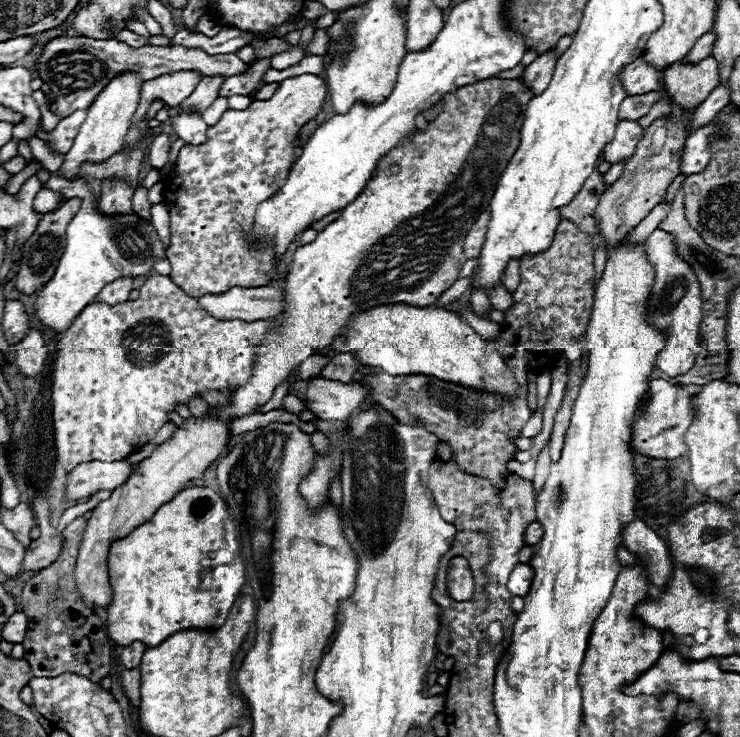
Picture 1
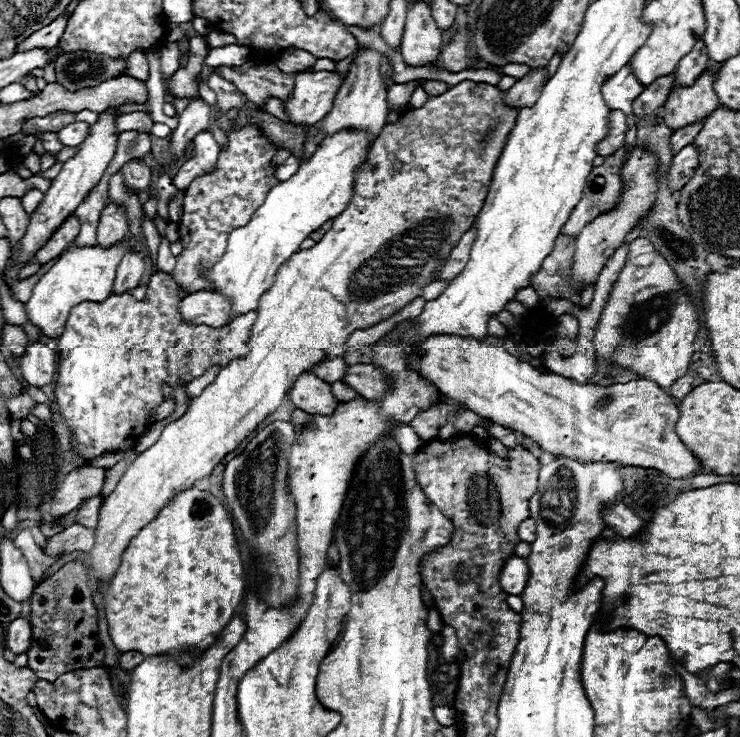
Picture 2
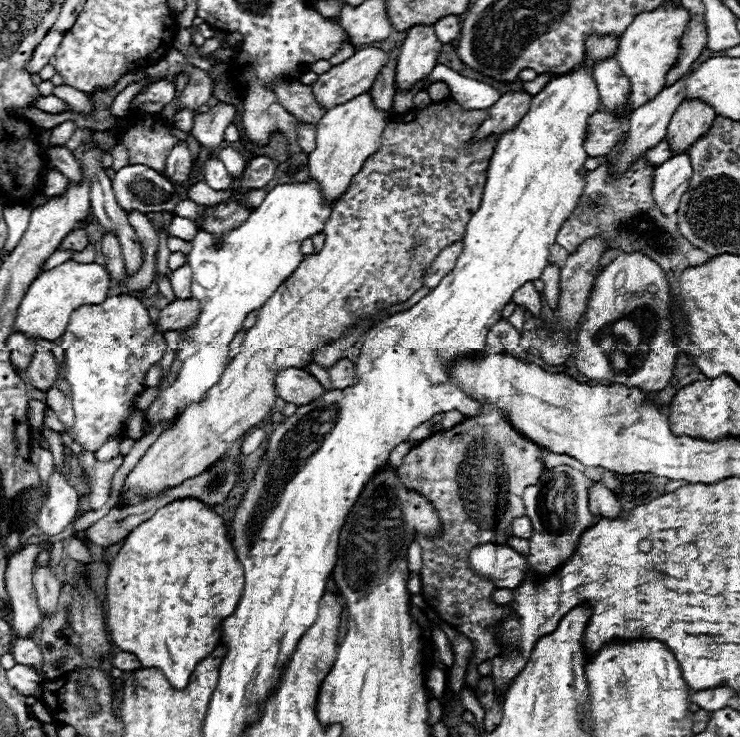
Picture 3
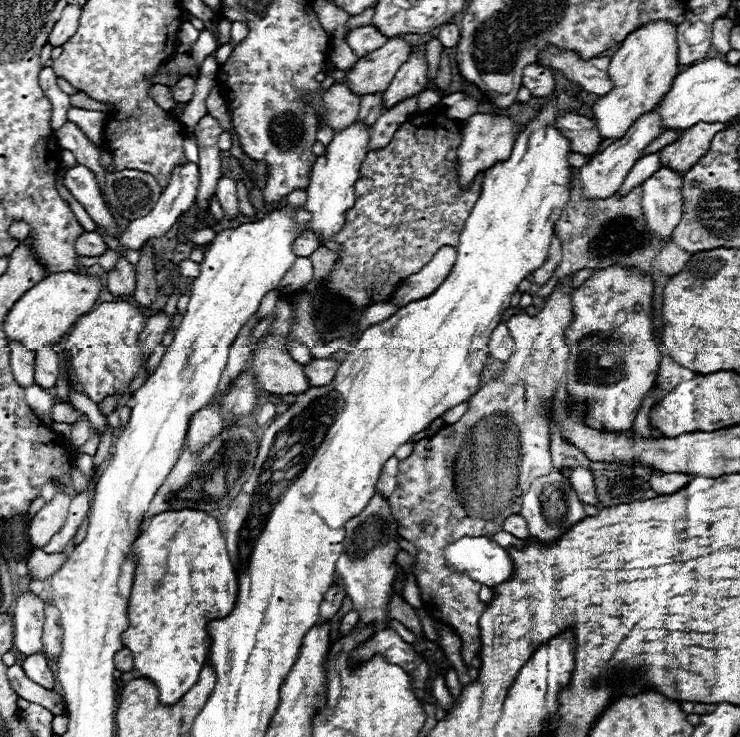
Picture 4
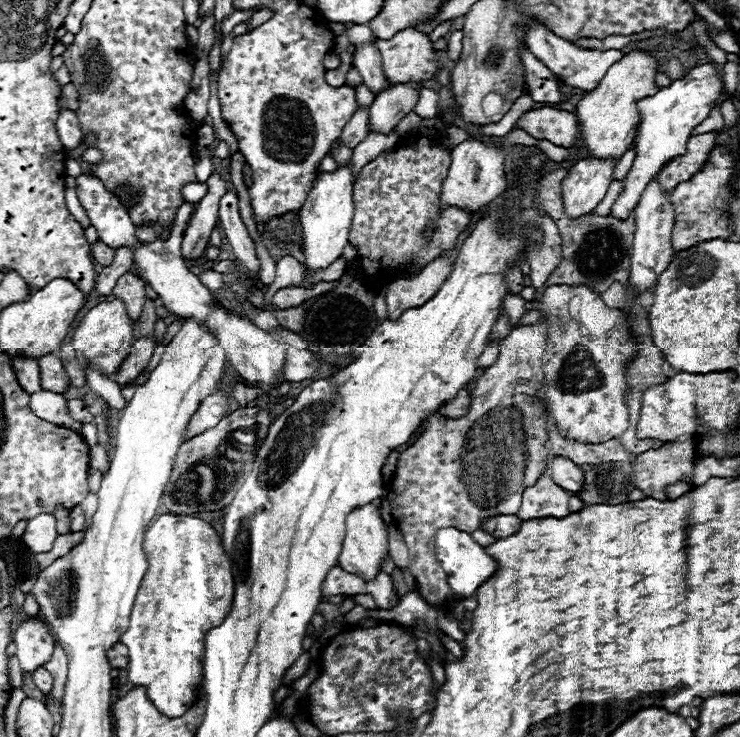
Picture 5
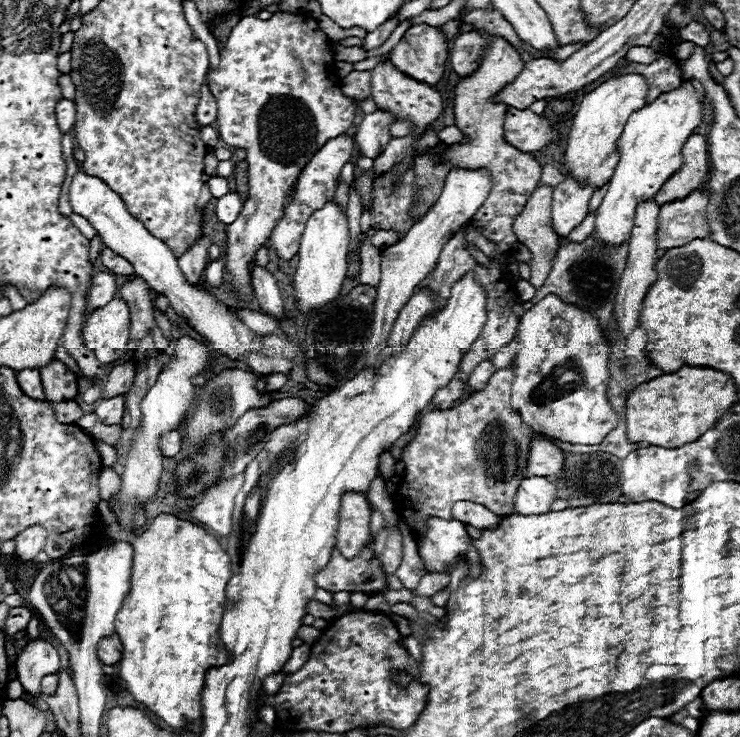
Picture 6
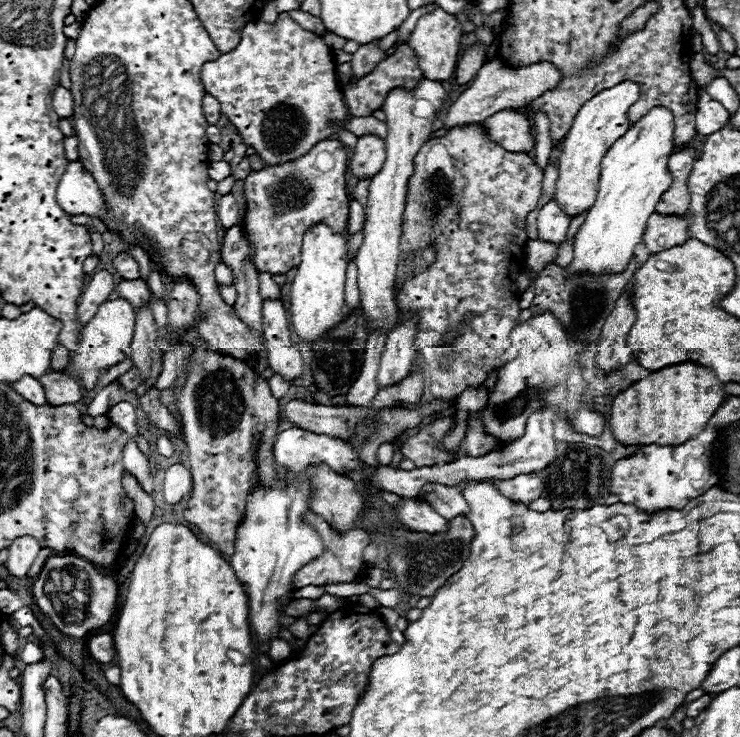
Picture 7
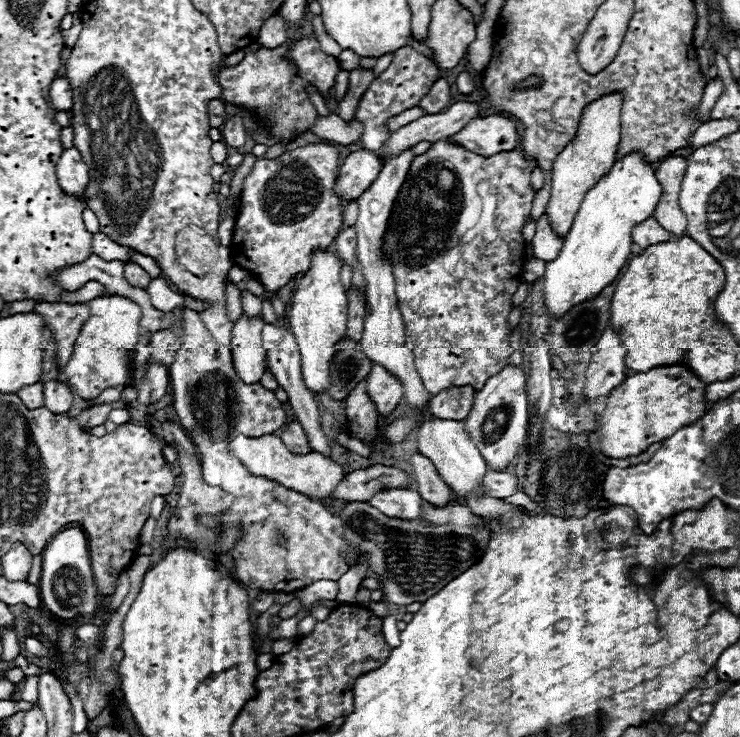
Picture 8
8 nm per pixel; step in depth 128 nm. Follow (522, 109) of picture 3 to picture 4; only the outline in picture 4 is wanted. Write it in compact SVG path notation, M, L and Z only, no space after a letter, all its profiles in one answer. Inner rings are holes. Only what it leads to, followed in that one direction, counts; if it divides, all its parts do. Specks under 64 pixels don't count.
M488 112L486 114L474 114L474 116L466 118L464 126L462 126L462 142L458 146L460 184L468 186L480 170L488 170L494 162L506 160L512 152L516 134L518 134L516 122L510 116L504 116L504 114L498 114L498 112L494 112L494 114L488 114Z

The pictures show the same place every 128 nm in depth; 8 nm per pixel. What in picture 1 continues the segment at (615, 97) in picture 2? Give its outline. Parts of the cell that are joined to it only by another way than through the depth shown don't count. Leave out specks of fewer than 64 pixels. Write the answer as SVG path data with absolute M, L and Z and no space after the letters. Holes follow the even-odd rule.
M642 56L636 58L630 66L626 66L620 74L620 80L628 92L628 96L648 94L650 90L662 90L664 82L660 78L660 70L650 66ZM616 162L616 164L612 164L610 170L608 170L606 176L604 176L604 184L606 184L606 188L610 188L610 184L614 184L614 182L622 176L622 172L624 172L624 162Z

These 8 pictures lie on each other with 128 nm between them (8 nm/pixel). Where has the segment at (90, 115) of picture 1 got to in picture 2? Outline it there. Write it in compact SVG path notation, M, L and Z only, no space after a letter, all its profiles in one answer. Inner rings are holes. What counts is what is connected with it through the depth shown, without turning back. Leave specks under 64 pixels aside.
M106 108L104 112L98 114L98 120L94 124L90 124L90 132L84 138L82 144L78 144L78 152L76 156L72 156L70 160L64 162L60 174L54 178L50 190L46 192L42 204L36 208L36 212L30 214L30 224L26 230L26 236L20 242L20 250L18 250L18 258L16 262L24 262L24 260L32 260L34 252L50 238L50 234L78 208L78 204L82 202L82 198L100 182L104 170L108 168L108 162L112 160L114 152L116 152L116 144L118 144L118 130L116 130L116 122L118 116L116 114L118 108Z

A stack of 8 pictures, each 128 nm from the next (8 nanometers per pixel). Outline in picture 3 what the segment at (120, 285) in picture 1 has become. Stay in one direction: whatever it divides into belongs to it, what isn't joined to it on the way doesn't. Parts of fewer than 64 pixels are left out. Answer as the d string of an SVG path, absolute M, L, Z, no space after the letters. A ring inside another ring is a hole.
M90 150L86 152L82 158L80 158L80 164L86 168L86 174L88 178L92 180L92 186L90 186L90 202L92 202L92 214L94 218L106 228L106 230L112 230L118 240L120 240L120 246L122 246L122 256L124 256L124 270L126 270L126 276L134 276L140 266L142 266L142 248L140 248L140 242L136 238L136 232L134 228L128 224L128 216L126 212L120 208L120 204L116 202L114 198L114 190L112 190L112 182L110 178L106 176L104 168L100 166L100 158L102 158L102 150Z

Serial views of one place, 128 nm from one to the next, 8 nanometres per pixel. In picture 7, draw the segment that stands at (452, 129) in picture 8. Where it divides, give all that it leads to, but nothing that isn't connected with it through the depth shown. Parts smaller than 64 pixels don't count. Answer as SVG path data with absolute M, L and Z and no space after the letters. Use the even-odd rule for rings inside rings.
M492 60L480 68L472 86L460 94L460 98L450 106L446 116L446 130L466 124L466 122L482 122L488 116L504 110L504 108L526 108L534 98L540 98L544 92L554 90L562 82L562 72L552 62L538 62L530 66L522 66L518 70L502 66L500 60Z

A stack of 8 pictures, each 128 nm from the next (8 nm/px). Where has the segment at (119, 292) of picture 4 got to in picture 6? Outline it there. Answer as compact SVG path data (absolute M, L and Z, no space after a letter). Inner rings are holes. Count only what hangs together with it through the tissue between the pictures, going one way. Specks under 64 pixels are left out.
M132 278L120 288L120 298L128 304L130 310L130 336L140 340L154 326L152 304L148 298L148 286L140 278Z

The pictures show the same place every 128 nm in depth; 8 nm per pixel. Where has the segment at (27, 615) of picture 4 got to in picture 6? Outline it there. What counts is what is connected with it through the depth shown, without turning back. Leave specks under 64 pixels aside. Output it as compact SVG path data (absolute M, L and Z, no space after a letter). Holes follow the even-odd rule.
M42 638L30 640L16 658L18 680L32 696L40 694L42 676L56 672L58 666L60 666L58 650Z

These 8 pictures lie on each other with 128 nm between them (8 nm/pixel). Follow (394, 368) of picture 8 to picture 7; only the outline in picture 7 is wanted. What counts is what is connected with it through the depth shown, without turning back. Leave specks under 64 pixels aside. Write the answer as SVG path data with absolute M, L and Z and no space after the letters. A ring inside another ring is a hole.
M422 80L418 82L410 92L404 88L394 88L388 92L384 100L384 114L388 124L388 136L386 142L386 162L382 170L372 178L370 190L368 190L368 210L366 210L366 222L364 222L364 242L356 256L358 266L358 288L362 298L362 308L368 318L368 328L374 330L378 326L386 326L390 332L398 324L396 316L396 302L392 294L394 274L396 274L396 260L398 260L398 240L400 240L400 228L402 218L406 210L406 196L408 196L408 180L414 174L414 156L426 142L426 138L432 134L432 124L436 120L438 110L442 108L446 98L446 92L440 82ZM426 100L426 114L420 114L416 110L418 102Z

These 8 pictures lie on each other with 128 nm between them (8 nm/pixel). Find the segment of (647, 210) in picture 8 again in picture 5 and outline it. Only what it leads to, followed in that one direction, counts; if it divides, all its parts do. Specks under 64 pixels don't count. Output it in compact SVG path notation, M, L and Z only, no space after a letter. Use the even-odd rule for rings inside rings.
M698 64L698 66L690 68L684 78L672 80L672 84L662 88L658 94L648 96L638 102L638 108L642 114L642 122L640 122L636 142L634 142L638 154L632 164L632 170L622 180L626 184L626 188L618 196L616 204L612 206L612 214L616 218L626 218L628 212L638 204L640 194L644 192L648 182L658 176L660 168L670 158L684 154L690 130L696 128L698 124L702 124L710 116L712 108L716 106L716 102L722 96L724 96L724 82L722 82L722 76L720 76L716 64Z

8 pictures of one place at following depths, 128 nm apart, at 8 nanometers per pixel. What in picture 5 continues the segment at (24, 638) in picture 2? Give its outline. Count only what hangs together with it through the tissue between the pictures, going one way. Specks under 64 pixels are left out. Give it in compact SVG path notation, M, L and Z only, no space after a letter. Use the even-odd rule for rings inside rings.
M40 666L38 670L34 670L32 680L34 680L34 684L38 686L38 690L40 690L40 692L48 694L48 692L52 690L52 676L50 676L50 672L48 672L44 666Z

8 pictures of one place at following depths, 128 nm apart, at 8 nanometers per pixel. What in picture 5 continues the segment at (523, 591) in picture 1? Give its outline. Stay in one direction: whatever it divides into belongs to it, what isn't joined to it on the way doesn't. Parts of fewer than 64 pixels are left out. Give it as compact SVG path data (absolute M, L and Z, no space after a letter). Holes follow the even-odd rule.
M442 528L436 532L436 558L452 590L462 596L470 596L482 582L486 582L498 570L498 562L490 554L486 554L484 546L476 544L470 534L460 532L456 528Z

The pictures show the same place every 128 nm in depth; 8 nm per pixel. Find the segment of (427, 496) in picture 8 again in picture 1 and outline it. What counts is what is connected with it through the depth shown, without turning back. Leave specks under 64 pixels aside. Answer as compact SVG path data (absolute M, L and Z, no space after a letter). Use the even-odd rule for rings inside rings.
M535 521L531 523L525 532L525 543L526 544L536 544L539 542L544 534L544 529L542 525Z

